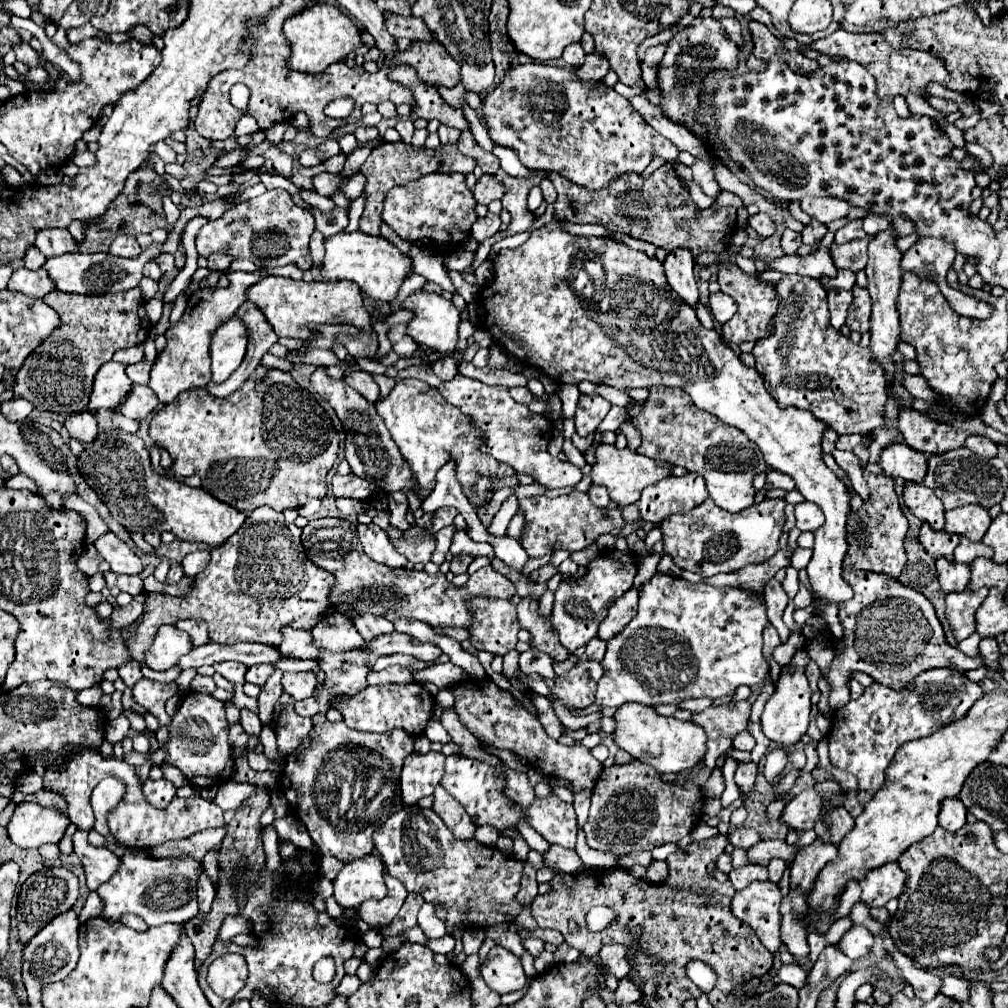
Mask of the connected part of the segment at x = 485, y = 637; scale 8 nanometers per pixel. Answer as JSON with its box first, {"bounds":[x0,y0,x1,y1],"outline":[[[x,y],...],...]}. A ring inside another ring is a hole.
{"bounds":[467,597,519,655],"outline":[[[473,597],[467,601],[467,607],[473,615],[469,641],[477,651],[505,655],[517,645],[519,625],[515,605],[511,601]]]}

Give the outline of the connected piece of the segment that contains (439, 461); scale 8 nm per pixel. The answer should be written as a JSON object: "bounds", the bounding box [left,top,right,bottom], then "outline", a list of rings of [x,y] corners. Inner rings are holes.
{"bounds":[375,379,517,507],"outline":[[[399,379],[393,387],[393,391],[389,393],[389,397],[381,399],[379,403],[375,403],[379,417],[385,421],[393,441],[397,443],[401,455],[405,457],[405,461],[409,463],[409,469],[415,477],[415,493],[419,499],[425,499],[433,487],[435,487],[435,475],[437,471],[447,463],[453,461],[455,463],[455,473],[457,473],[457,481],[463,487],[463,493],[467,495],[469,503],[473,507],[485,505],[485,501],[489,501],[491,493],[503,487],[517,487],[517,473],[513,467],[495,461],[489,453],[479,451],[485,435],[481,429],[475,429],[471,425],[471,417],[463,415],[457,407],[445,403],[437,389],[427,385],[425,381],[413,381],[413,379]],[[479,477],[489,477],[493,481],[491,493],[487,497],[475,495],[473,487],[477,483]]]}

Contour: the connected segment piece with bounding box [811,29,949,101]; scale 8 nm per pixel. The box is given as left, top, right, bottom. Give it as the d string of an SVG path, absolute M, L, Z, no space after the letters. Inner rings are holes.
M839 29L833 35L811 43L811 49L821 55L837 55L837 57L865 65L867 71L877 77L877 95L883 101L893 101L895 93L909 93L909 91L925 97L923 89L927 83L931 81L941 83L949 75L943 61L939 61L931 53L915 51L915 49L893 49L885 41L885 37L875 31L873 33L849 33L849 31Z

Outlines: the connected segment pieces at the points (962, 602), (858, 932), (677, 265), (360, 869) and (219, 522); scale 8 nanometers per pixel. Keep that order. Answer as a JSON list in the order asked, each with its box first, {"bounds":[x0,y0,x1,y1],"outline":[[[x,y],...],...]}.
[{"bounds":[945,589,987,641],"outline":[[[987,589],[973,591],[961,591],[961,593],[949,593],[945,597],[945,617],[949,625],[953,627],[955,641],[963,641],[973,633],[973,617],[981,601],[985,601]]]},{"bounds":[837,925,873,959],"outline":[[[853,925],[837,943],[837,949],[841,949],[841,953],[845,953],[851,959],[859,959],[865,957],[871,951],[873,945],[873,935],[867,927],[863,925]]]},{"bounds":[665,249,699,309],"outline":[[[675,249],[667,255],[665,263],[665,275],[669,279],[671,289],[687,303],[695,309],[695,305],[699,303],[699,293],[697,293],[697,281],[695,281],[695,261],[693,261],[693,253],[689,249]]]},{"bounds":[335,855,387,909],"outline":[[[367,855],[363,859],[347,863],[337,879],[335,885],[335,901],[343,909],[357,909],[367,899],[383,899],[387,893],[383,881],[383,863],[377,855]]]},{"bounds":[77,431,245,547],"outline":[[[101,431],[95,441],[83,443],[83,453],[77,457],[77,469],[87,485],[109,507],[115,521],[131,533],[171,531],[183,541],[207,543],[217,547],[225,543],[245,521],[245,513],[215,499],[203,489],[195,489],[177,479],[159,477],[149,461],[149,453],[137,435],[121,431]]]}]

